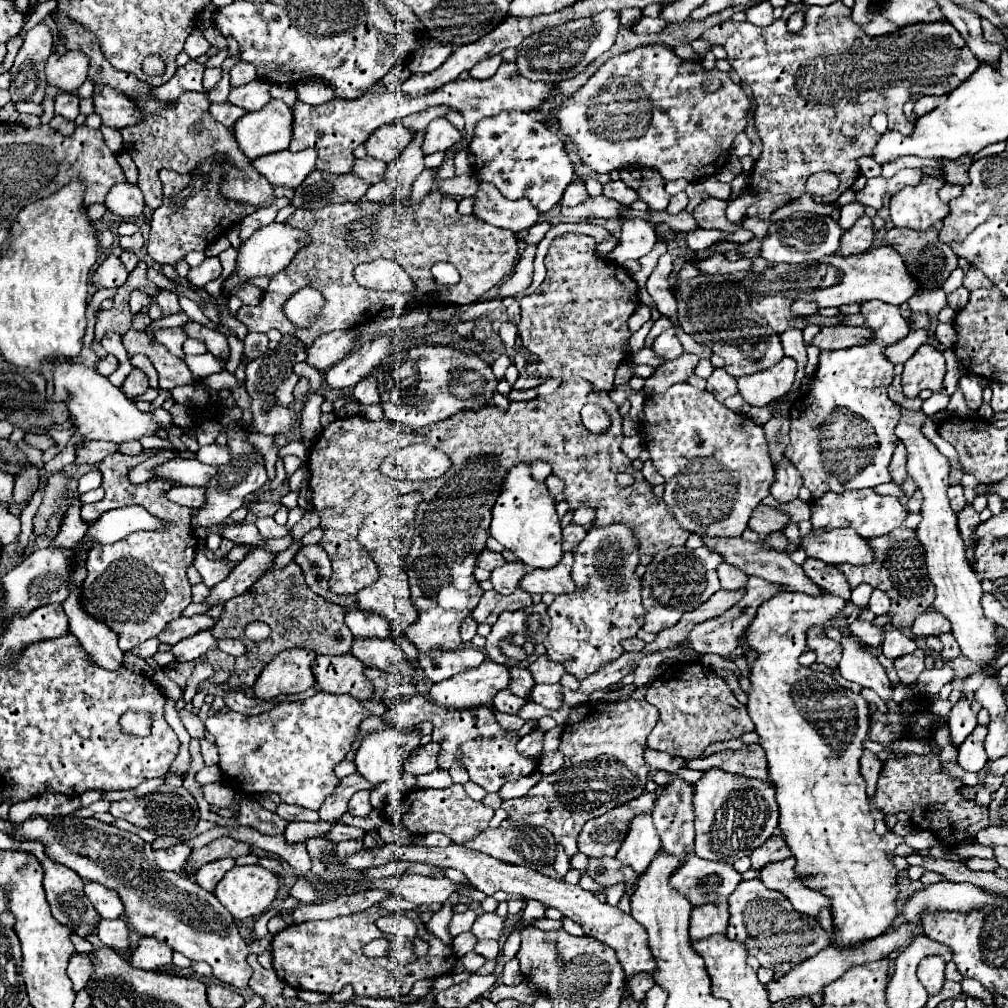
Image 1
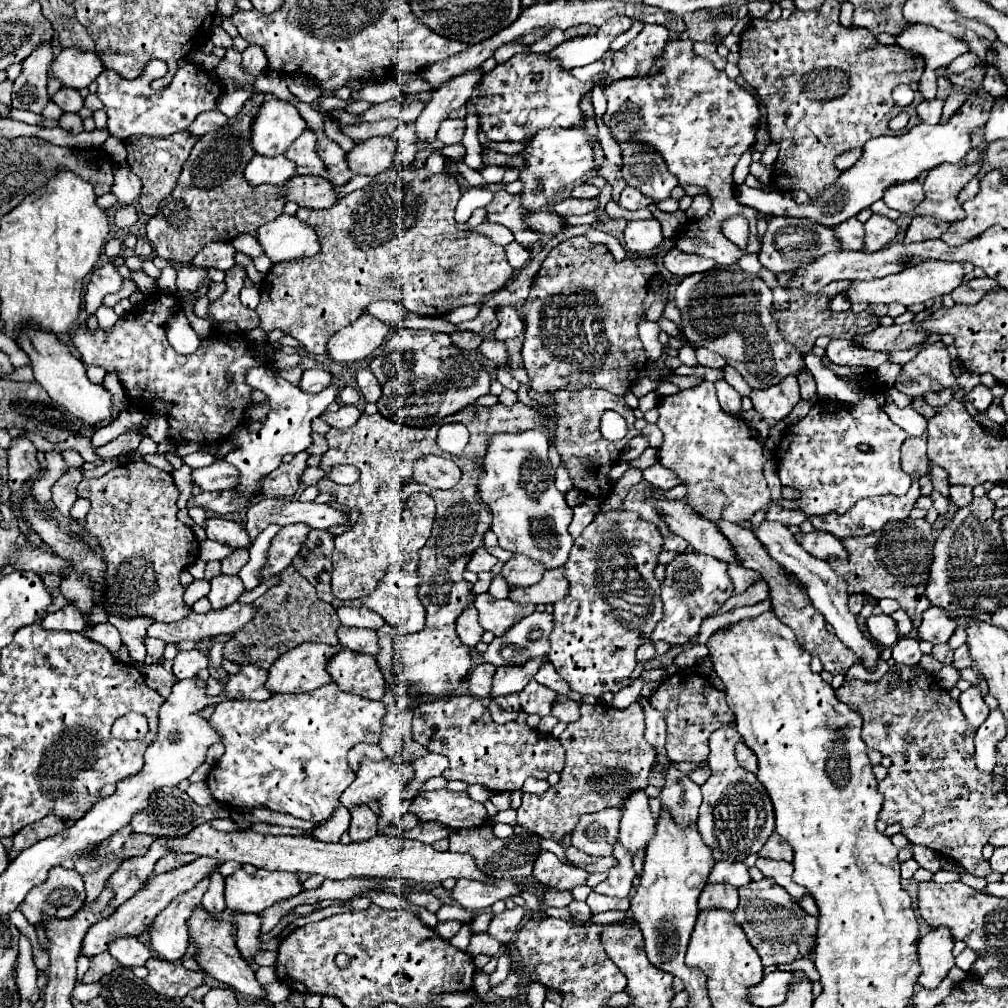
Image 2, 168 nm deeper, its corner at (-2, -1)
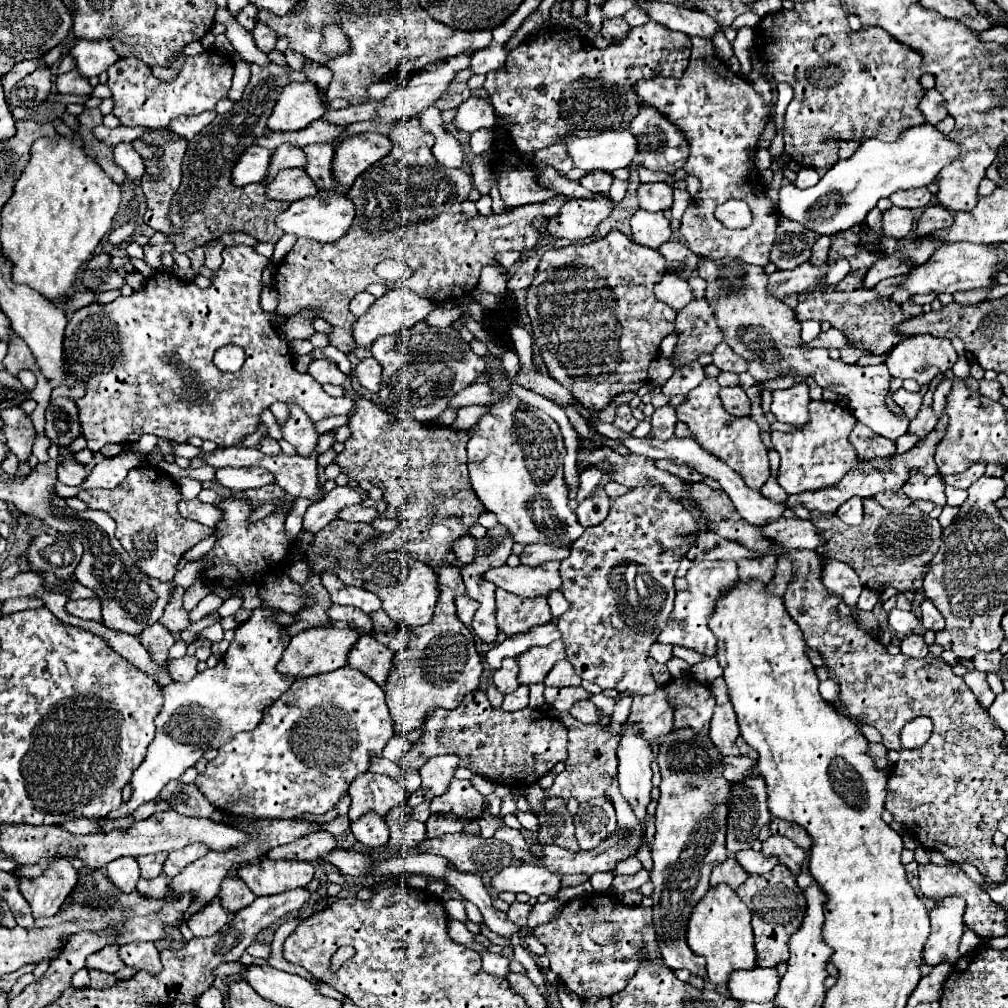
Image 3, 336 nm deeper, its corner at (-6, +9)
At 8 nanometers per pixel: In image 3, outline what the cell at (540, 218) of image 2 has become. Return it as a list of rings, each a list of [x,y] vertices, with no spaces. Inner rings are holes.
[[[598,194],[590,200],[568,200],[560,214],[548,220],[546,232],[554,238],[566,238],[580,242],[592,236],[600,222],[604,222],[614,210],[614,202],[606,194]]]

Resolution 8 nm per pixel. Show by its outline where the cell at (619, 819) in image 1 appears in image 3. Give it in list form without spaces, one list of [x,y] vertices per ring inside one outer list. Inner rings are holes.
[[[602,796],[580,802],[578,812],[574,816],[574,826],[580,848],[582,850],[596,848],[616,828],[616,814],[612,802]]]

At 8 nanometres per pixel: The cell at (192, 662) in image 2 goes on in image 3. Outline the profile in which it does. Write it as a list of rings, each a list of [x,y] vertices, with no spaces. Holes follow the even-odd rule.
[[[184,656],[184,658],[178,658],[178,660],[170,660],[168,662],[168,672],[170,672],[174,682],[188,682],[198,672],[196,664],[198,664],[196,656]]]

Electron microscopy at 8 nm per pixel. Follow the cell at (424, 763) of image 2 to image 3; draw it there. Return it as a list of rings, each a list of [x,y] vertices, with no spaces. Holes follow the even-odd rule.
[[[436,756],[432,760],[428,760],[428,764],[424,764],[424,768],[420,768],[420,776],[422,776],[420,790],[414,792],[406,802],[410,806],[416,806],[424,800],[442,796],[448,790],[456,768],[458,768],[456,756]]]

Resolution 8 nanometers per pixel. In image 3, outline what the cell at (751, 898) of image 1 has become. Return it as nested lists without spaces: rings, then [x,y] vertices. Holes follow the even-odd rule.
[[[778,864],[768,874],[752,874],[736,890],[736,894],[752,910],[756,966],[776,968],[780,962],[788,962],[788,938],[792,936],[792,932],[796,932],[796,928],[800,928],[800,920],[804,918],[804,908],[806,908],[804,894],[798,888],[792,872],[784,864]]]

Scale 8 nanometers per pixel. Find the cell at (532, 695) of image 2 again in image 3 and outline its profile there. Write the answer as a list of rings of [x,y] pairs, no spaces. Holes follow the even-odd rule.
[[[578,686],[578,688],[546,688],[544,698],[546,698],[546,704],[550,704],[552,708],[556,708],[560,712],[568,712],[576,702],[588,700],[588,698],[592,698],[592,694],[586,692],[582,686]]]

